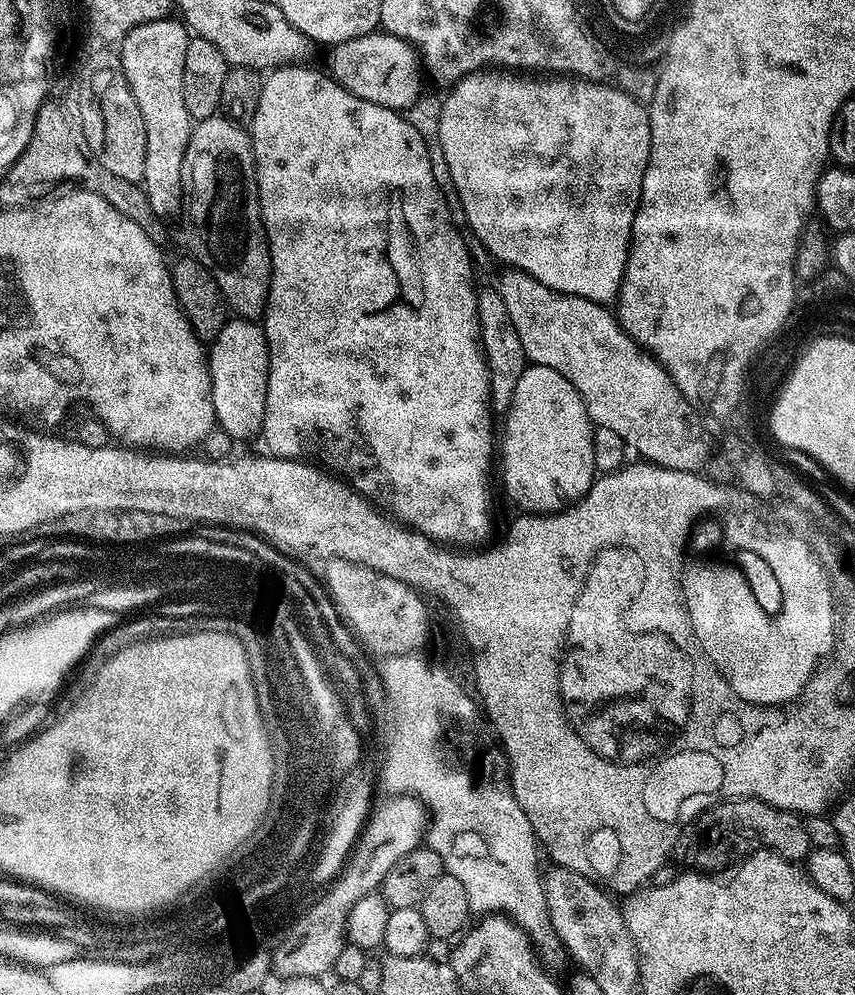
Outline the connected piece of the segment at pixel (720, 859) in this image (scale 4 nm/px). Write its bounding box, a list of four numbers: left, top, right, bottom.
[695,798,813,870]

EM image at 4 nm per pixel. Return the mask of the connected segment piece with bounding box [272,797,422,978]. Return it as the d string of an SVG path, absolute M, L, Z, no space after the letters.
M388 798L385 804L377 803L371 809L370 815L359 834L343 866L336 876L328 893L317 904L309 903L295 917L289 932L277 943L272 952L272 968L280 978L289 976L323 977L332 972L334 958L344 948L346 943L345 924L350 910L358 898L366 898L366 894L377 891L383 885L386 874L410 850L421 847L422 837L418 834L420 816L410 801L403 798Z

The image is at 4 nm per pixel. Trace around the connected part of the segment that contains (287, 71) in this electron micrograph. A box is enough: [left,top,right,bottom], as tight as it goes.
[250,66,494,546]

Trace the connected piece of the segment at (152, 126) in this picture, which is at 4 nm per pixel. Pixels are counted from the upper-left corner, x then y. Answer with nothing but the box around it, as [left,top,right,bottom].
[118,18,194,218]

